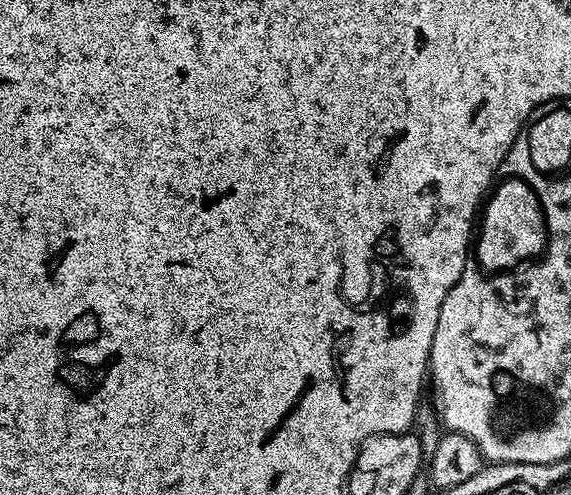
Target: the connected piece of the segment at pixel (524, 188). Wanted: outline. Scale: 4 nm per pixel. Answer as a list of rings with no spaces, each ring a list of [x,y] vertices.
[[[523,179],[511,180],[504,181],[501,185],[499,182],[487,198],[478,225],[478,236],[474,241],[475,264],[477,261],[481,274],[490,278],[513,277],[523,268],[534,267],[544,257],[548,257],[544,243],[544,235],[548,233],[548,209],[540,202],[539,190]]]

